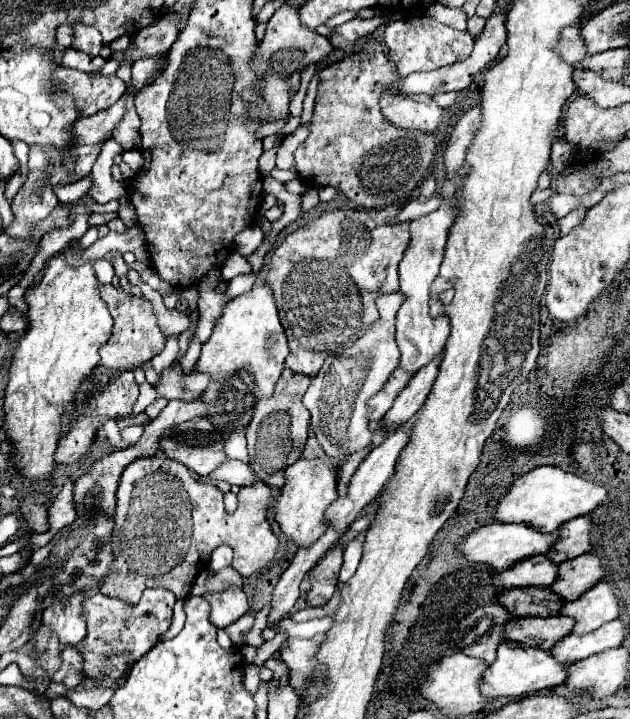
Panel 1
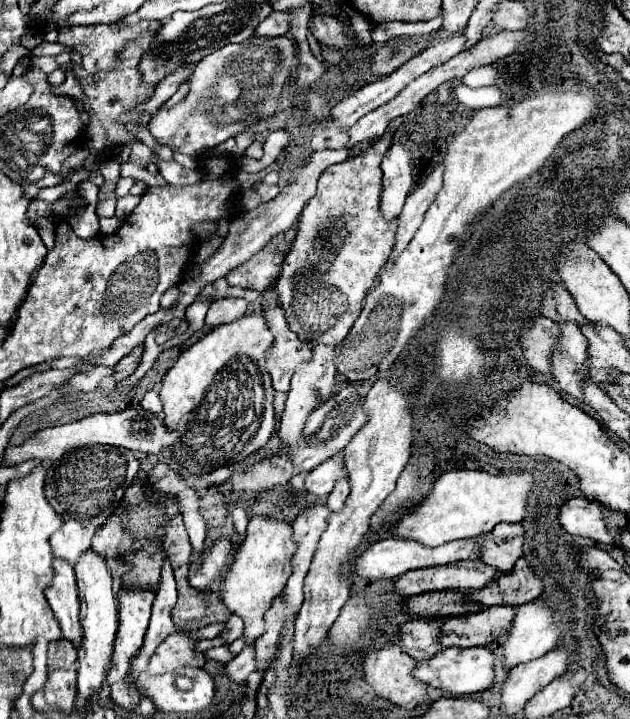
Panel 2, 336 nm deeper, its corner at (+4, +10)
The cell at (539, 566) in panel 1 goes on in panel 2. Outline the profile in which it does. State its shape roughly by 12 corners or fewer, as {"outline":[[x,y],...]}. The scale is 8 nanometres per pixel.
{"outline":[[477,559],[407,571],[403,597],[429,591],[473,591],[497,569]]}

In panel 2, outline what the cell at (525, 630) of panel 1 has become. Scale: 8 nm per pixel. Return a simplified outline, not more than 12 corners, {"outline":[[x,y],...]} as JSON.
{"outline":[[515,607],[449,617],[443,647],[485,647],[511,629]]}

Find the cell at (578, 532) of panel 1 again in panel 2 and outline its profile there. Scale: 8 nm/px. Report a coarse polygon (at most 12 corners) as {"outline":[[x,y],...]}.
{"outline":[[503,523],[479,539],[481,559],[509,571],[523,555],[525,527]]}

